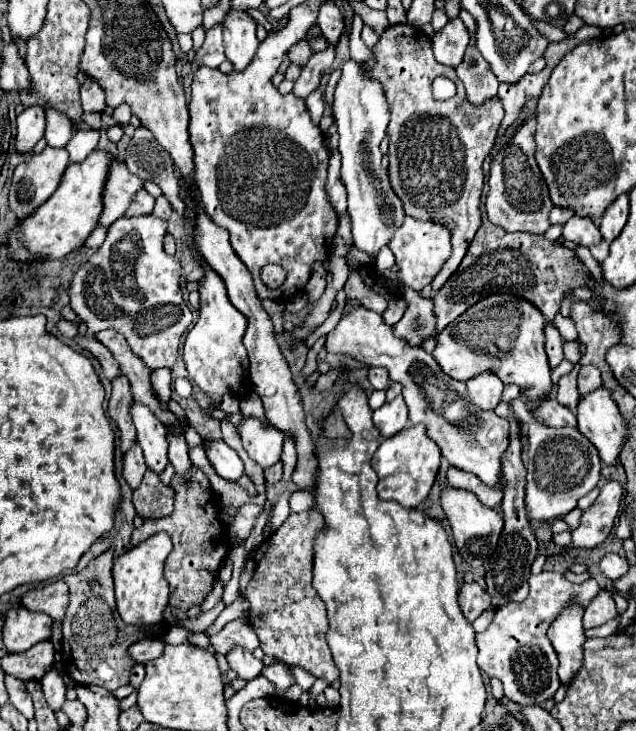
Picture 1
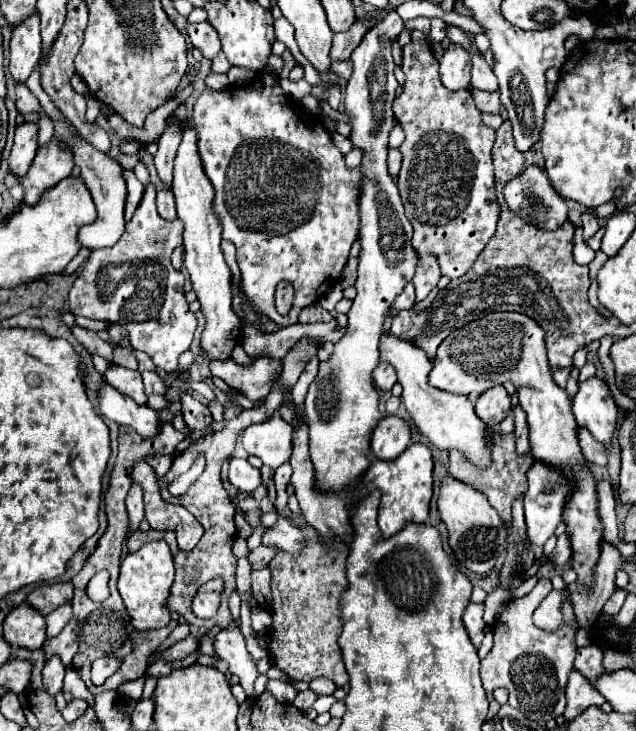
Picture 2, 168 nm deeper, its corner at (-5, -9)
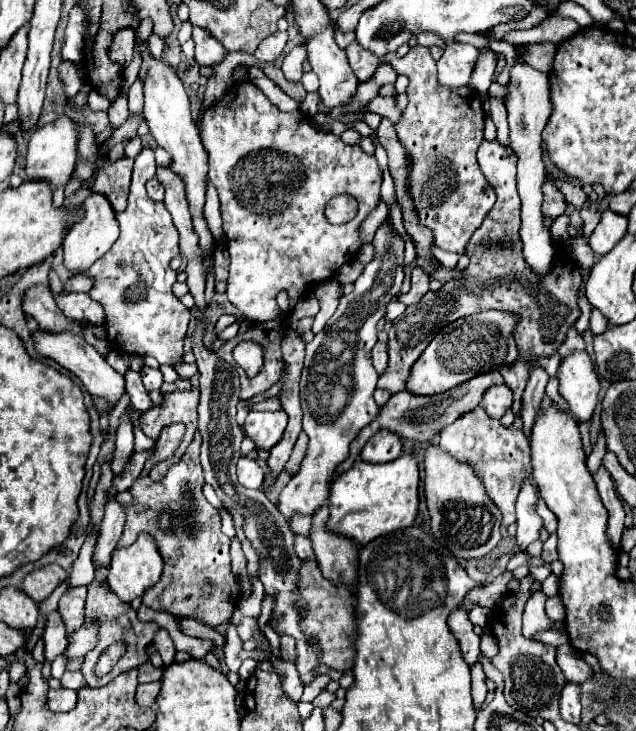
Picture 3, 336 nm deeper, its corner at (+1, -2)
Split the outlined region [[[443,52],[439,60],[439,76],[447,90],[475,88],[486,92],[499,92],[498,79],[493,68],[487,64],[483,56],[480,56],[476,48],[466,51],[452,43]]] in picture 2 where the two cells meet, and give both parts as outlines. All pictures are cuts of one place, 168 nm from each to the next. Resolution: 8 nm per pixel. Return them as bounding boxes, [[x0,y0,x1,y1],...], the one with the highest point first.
[[439,44,472,91],[469,48,499,92]]

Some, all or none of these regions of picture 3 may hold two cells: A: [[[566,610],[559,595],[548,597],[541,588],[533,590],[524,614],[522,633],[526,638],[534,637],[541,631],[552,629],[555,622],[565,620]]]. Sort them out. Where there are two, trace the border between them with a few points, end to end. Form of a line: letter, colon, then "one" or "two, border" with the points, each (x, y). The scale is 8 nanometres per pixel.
A: two, border (548, 597), (545, 600), (544, 609), (545, 613), (554, 622)

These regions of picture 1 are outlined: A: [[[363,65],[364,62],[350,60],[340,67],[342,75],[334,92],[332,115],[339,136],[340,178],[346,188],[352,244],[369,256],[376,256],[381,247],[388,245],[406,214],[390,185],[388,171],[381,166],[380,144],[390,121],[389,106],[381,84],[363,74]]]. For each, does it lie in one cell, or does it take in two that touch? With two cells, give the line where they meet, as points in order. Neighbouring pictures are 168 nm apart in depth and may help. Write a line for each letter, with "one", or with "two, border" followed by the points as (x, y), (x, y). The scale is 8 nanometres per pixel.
A: one

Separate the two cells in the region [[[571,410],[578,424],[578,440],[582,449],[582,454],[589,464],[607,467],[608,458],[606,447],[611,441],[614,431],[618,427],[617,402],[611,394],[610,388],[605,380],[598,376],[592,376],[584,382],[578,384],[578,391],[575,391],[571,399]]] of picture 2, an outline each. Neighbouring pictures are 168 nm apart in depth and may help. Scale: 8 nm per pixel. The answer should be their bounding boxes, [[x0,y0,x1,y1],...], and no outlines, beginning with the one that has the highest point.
[[571,375,618,447],[578,427,608,467]]

